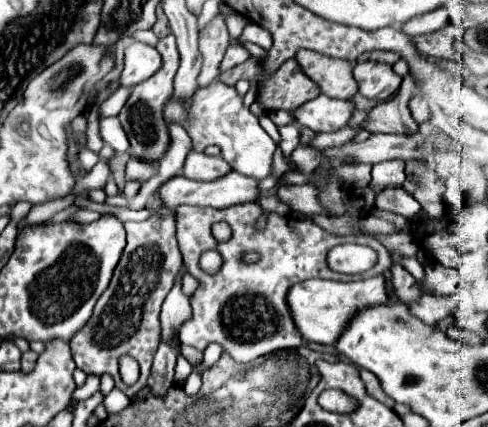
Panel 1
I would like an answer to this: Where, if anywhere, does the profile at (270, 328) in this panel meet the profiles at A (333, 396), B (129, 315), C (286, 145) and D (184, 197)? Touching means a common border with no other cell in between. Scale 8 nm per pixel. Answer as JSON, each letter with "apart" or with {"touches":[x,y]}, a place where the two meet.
{"A":"apart","B":{"touches":[177,243]},"C":"apart","D":{"touches":[214,207]}}

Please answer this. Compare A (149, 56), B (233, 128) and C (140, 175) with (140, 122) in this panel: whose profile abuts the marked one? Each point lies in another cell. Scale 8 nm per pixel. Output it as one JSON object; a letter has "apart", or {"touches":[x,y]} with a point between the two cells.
{"A":{"touches":[155,73]},"B":{"touches":[163,112]},"C":{"touches":[144,161]}}

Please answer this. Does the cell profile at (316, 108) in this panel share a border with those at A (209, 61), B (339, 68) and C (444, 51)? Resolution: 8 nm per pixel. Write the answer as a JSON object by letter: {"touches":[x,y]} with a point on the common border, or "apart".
{"A":"apart","B":{"touches":[335,97]},"C":"apart"}

